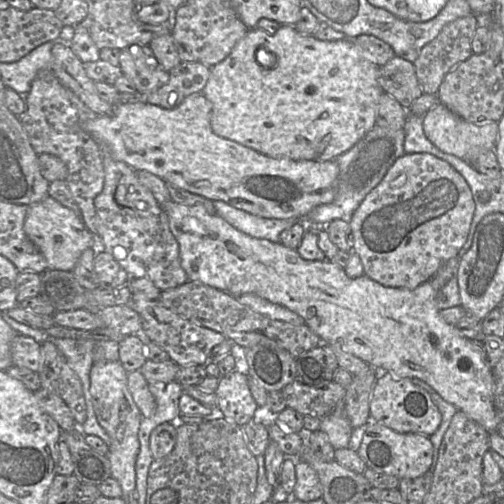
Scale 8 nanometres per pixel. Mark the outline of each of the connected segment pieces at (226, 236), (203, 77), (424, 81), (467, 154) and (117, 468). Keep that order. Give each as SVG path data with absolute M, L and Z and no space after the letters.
M172 200L162 207L168 216L170 230L178 242L180 264L189 281L203 283L234 297L252 293L282 305L301 316L322 344L339 345L374 370L426 382L446 402L479 423L489 434L497 432L492 369L473 349L471 340L460 335L455 325L448 324L441 317L437 307L439 290L434 286L432 278L414 289L387 287L366 275L350 278L343 267L330 260L303 259L295 249L281 242L254 238L239 231L218 214L208 213L203 207L187 206Z
M181 61L169 71L168 82L159 89L140 93L120 93L112 105L125 103L151 103L165 109L177 107L186 97L201 93L210 77L211 67L200 62Z
M475 14L458 18L445 25L436 38L421 49L413 64L423 93L437 94L446 74L473 54L472 40L478 25L479 19Z
M440 102L424 114L423 130L426 137L442 152L454 155L467 162L479 150L495 150L498 141L498 122L482 124L467 122Z
M119 361L95 362L90 370L89 388L96 420L110 438L107 453L110 475L120 484L121 498L125 501L135 492L135 463L140 446L138 430L143 418L128 390L127 374Z

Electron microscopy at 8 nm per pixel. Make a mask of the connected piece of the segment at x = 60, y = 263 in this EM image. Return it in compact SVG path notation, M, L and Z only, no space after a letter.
M49 195L27 207L24 232L46 259L48 269L52 270L72 271L81 254L97 246L95 234L86 228L81 218Z

